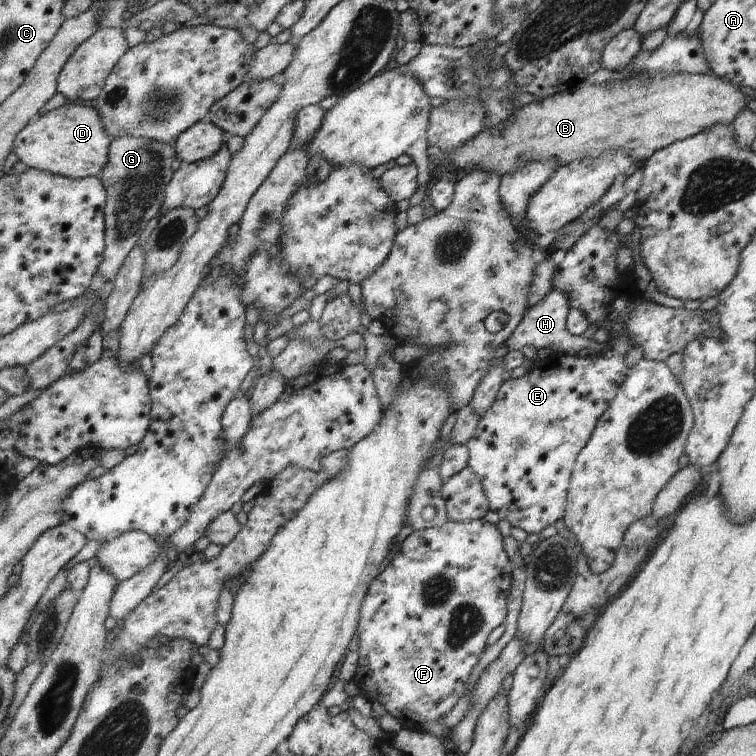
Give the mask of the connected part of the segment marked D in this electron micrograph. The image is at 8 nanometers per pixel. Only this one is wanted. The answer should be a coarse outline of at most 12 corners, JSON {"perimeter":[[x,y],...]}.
{"perimeter":[[69,103],[21,130],[29,168],[102,176],[112,139],[96,107]]}

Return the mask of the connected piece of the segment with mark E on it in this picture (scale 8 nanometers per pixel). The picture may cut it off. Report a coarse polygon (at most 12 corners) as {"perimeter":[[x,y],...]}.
{"perimeter":[[554,352],[501,385],[466,444],[500,519],[565,518],[577,459],[628,379]]}

